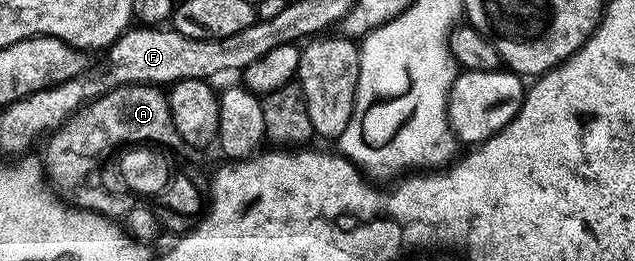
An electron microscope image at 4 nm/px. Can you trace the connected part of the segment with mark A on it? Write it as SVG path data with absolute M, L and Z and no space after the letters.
M125 84L91 100L51 135L47 141L46 176L67 203L89 210L108 208L108 196L112 196L112 192L100 192L104 184L96 180L96 176L100 176L96 168L100 168L104 152L112 152L112 144L120 144L120 140L164 140L164 144L176 144L177 134L168 97L159 87Z

